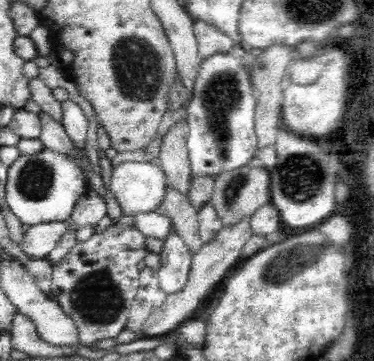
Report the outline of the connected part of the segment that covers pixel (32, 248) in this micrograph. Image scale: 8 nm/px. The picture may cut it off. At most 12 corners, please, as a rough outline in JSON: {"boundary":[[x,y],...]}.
{"boundary":[[67,221],[35,224],[19,246],[46,257],[69,228]]}

